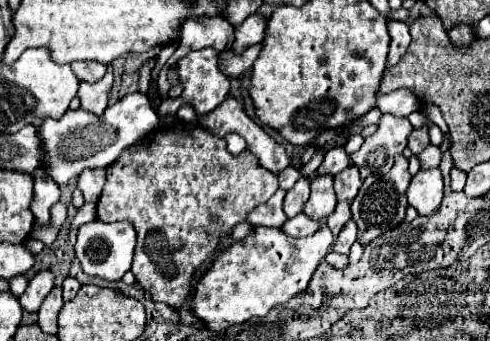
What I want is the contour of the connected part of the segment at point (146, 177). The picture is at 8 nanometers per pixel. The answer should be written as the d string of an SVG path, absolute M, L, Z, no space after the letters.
M176 120L172 126L160 126L152 136L144 136L136 152L124 150L108 168L106 184L96 206L96 216L102 222L128 220L138 236L138 246L132 262L136 282L148 290L154 302L180 308L192 294L194 272L208 262L220 250L220 240L228 236L234 224L244 222L246 214L264 204L278 190L278 178L264 166L260 166L254 152L244 150L240 156L232 156L226 150L226 140L212 134L200 124L188 124Z

